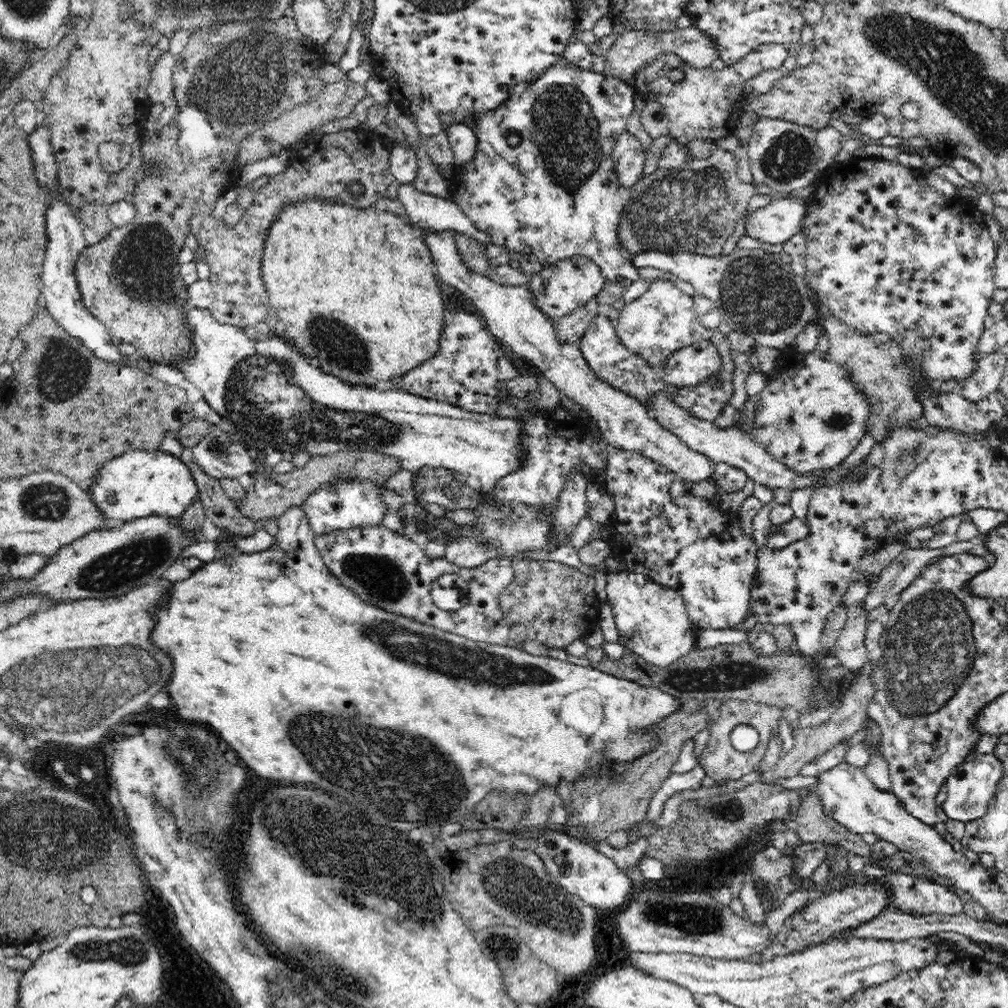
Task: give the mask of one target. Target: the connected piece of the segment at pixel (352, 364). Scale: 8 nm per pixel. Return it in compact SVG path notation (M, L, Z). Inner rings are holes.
M313 201L303 203L295 208L284 211L275 226L272 228L263 261L263 280L266 285L269 303L272 312L278 315L279 320L286 326L283 336L296 350L302 350L308 358L314 360L314 364L324 373L339 378L356 388L376 388L373 384L384 384L390 380L403 379L406 374L424 367L442 354L442 340L444 336L444 316L446 316L446 304L442 296L442 287L438 284L439 275L432 258L431 249L426 240L426 233L407 223L405 218L394 213L380 212L376 208L369 210L354 210L350 207L330 205Z

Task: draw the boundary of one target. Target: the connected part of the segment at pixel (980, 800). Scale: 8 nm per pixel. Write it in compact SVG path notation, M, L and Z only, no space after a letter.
M978 753L967 762L959 764L948 778L944 812L950 818L974 823L988 812L988 805L998 792L1004 778L1004 760L994 753Z

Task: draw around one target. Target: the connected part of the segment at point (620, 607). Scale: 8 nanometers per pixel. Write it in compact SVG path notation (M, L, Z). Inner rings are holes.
M634 571L607 574L607 602L612 607L621 643L657 668L668 668L696 649L697 628L686 611L684 598L673 588Z

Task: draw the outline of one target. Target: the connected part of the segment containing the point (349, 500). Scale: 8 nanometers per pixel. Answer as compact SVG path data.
M354 482L354 484L338 484L338 486L328 486L318 490L304 504L314 532L322 534L331 530L380 524L388 510L386 504L380 499L381 489L382 487L367 482Z

